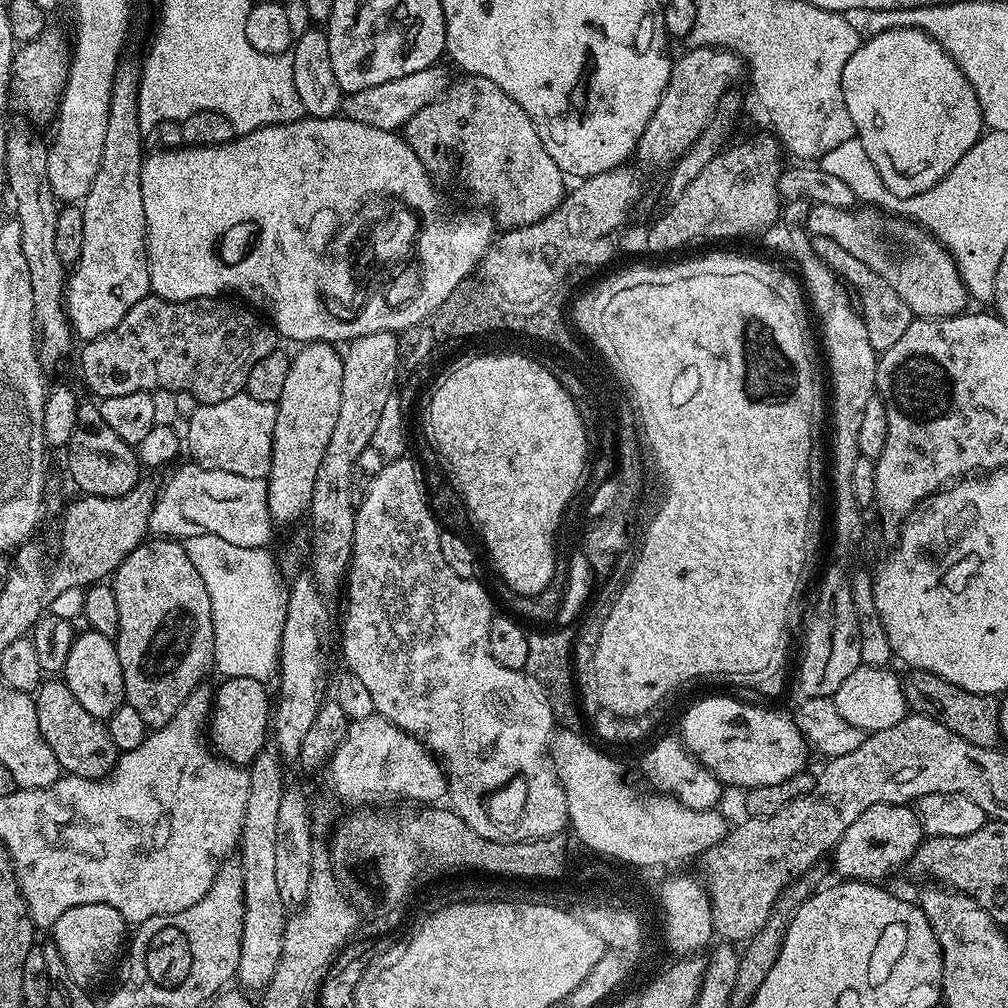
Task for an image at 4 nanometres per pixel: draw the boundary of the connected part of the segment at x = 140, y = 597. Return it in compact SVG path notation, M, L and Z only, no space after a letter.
M148 538L143 544L138 545L129 556L116 567L110 583L114 592L114 602L118 604L118 630L114 637L114 643L118 650L118 662L122 665L122 682L124 683L124 698L138 714L142 714L142 722L146 722L149 729L155 730L166 726L174 718L178 706L186 702L186 698L195 688L201 687L204 675L213 671L214 665L212 655L214 654L214 622L212 621L212 611L210 610L210 594L206 591L206 582L202 582L202 574L198 574L198 569L194 562L186 554L183 543L176 538Z

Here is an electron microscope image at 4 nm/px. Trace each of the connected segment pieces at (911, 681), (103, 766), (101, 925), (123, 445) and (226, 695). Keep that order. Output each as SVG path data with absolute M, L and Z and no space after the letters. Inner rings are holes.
M912 670L907 674L909 676L905 675L902 680L904 697L913 713L932 716L942 722L946 730L966 738L966 742L974 742L974 746L995 749L1001 743L1000 702L997 697L962 690L962 686L954 686L954 682L946 682L946 678L929 672Z
M45 679L34 692L34 699L37 706L38 730L67 775L98 780L112 771L118 759L118 749L114 742L110 742L107 723L88 713L78 703L78 698L70 694L63 679Z
M105 904L74 906L70 910L66 910L66 914L62 914L62 918L58 918L58 922L52 924L50 929L50 935L52 936L50 936L50 940L51 943L56 945L56 949L66 966L66 970L70 970L70 978L74 978L74 982L78 982L82 986L88 986L91 980L98 979L115 962L116 955L119 952L121 955L122 949L126 944L126 936L124 940L124 928L126 929L126 922L122 918L122 914L118 914L118 910L114 910L114 906L106 906Z
M81 403L76 410L76 425L66 445L68 452L68 476L85 496L125 496L142 479L142 465L136 459L133 445L118 438L102 419L95 403Z
M233 676L219 681L220 689L215 689L212 697L212 714L210 717L210 744L223 759L241 766L251 765L252 759L266 747L270 736L270 700L268 692L261 681L254 678L234 678Z

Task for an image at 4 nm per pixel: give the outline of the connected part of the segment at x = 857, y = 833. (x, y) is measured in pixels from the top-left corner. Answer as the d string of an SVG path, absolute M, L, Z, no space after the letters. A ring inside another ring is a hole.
M879 804L862 810L850 830L842 834L834 849L837 877L844 880L862 880L865 882L884 882L891 872L903 869L908 859L916 853L916 848L926 833L920 823L920 813L907 804Z

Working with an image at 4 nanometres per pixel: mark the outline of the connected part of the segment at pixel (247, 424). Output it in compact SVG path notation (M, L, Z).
M246 394L231 396L222 402L201 404L186 420L186 452L203 468L226 470L226 474L264 480L270 470L275 421L275 404L258 402Z

